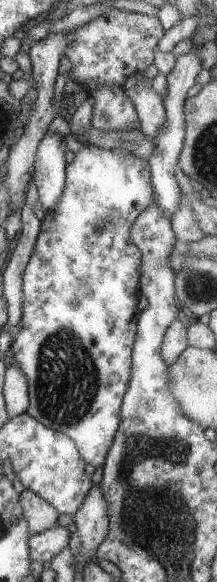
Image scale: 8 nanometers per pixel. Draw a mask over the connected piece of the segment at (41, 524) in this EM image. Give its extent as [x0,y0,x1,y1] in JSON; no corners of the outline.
[19,489,59,535]

